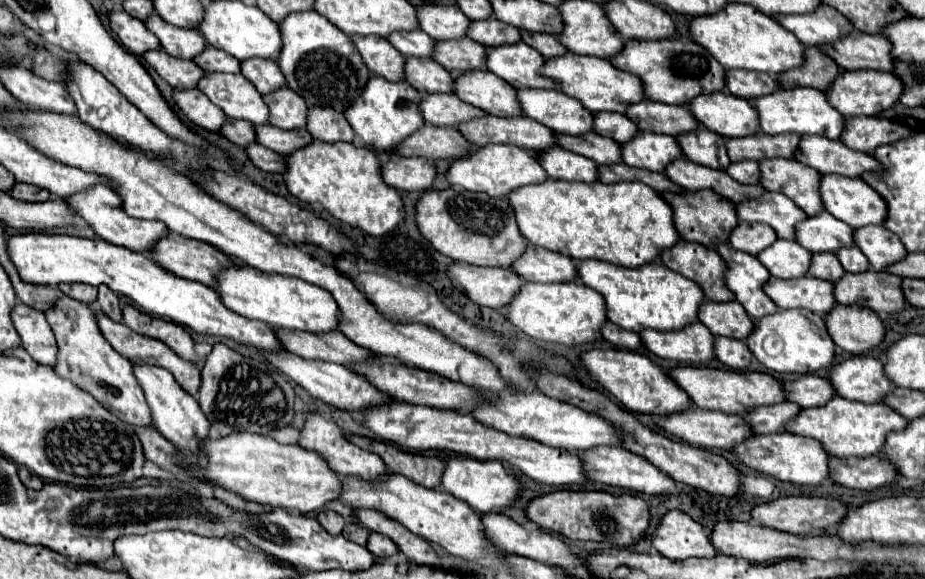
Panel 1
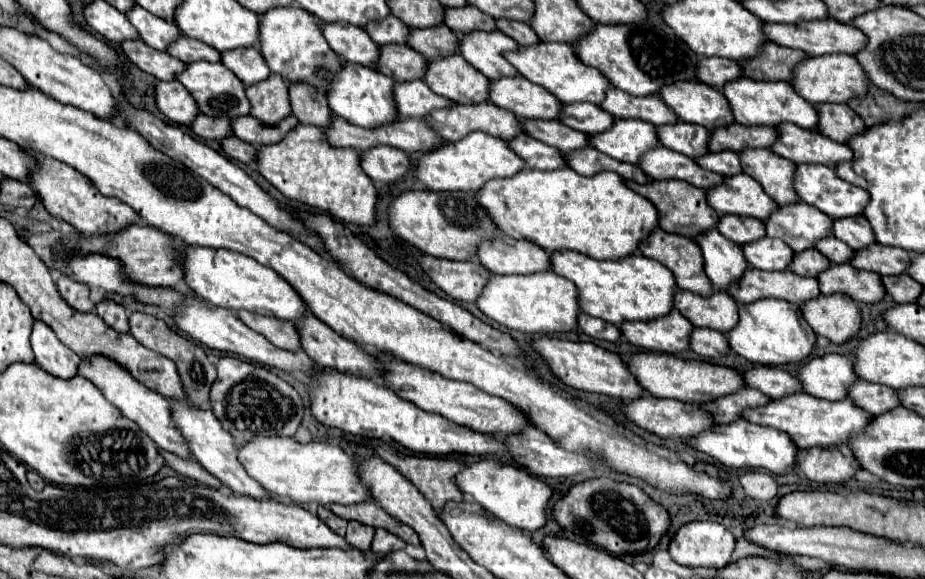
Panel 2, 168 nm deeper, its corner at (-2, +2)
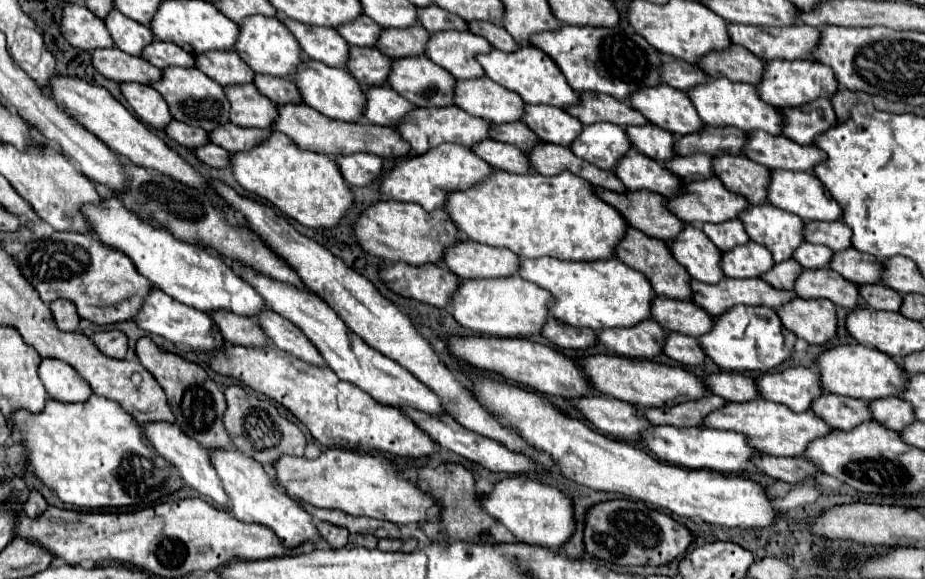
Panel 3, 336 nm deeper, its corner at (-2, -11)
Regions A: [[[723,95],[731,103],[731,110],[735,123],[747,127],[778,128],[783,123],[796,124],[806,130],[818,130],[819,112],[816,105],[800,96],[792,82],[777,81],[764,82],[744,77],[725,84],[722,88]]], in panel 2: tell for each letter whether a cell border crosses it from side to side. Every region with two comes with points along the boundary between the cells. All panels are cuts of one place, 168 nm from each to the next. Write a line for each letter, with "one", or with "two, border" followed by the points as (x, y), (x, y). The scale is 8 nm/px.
A: one

